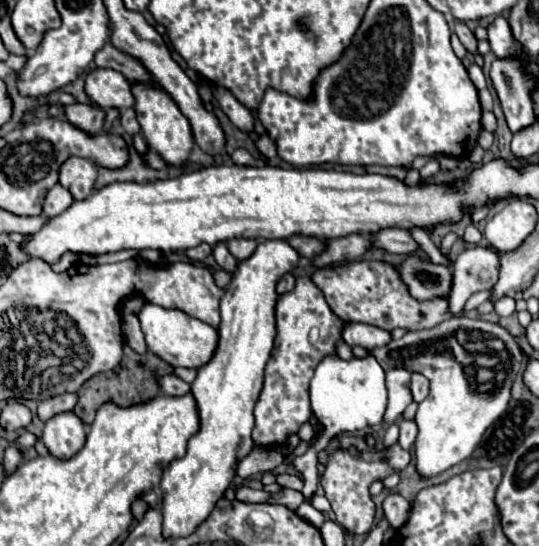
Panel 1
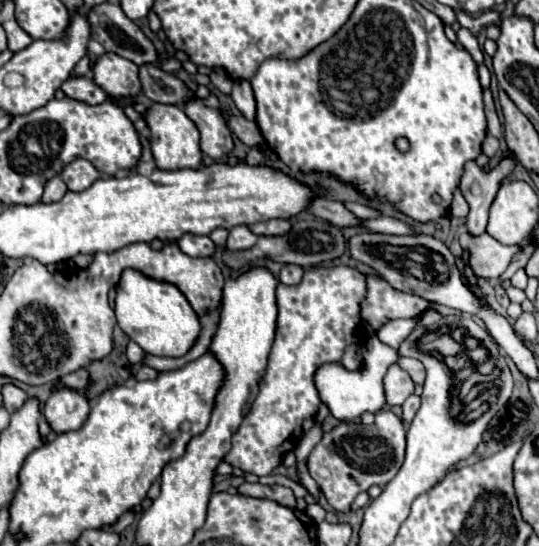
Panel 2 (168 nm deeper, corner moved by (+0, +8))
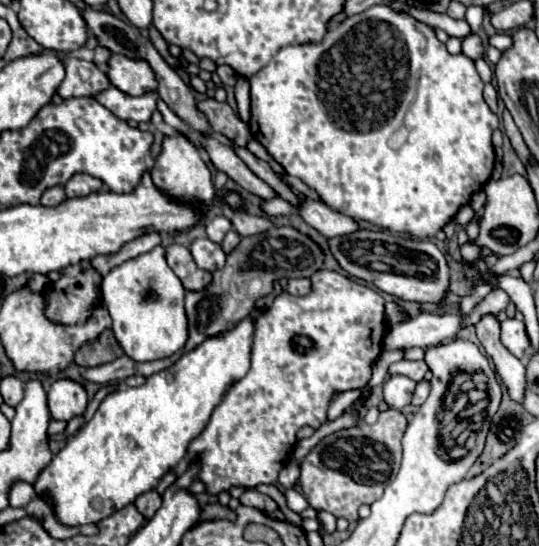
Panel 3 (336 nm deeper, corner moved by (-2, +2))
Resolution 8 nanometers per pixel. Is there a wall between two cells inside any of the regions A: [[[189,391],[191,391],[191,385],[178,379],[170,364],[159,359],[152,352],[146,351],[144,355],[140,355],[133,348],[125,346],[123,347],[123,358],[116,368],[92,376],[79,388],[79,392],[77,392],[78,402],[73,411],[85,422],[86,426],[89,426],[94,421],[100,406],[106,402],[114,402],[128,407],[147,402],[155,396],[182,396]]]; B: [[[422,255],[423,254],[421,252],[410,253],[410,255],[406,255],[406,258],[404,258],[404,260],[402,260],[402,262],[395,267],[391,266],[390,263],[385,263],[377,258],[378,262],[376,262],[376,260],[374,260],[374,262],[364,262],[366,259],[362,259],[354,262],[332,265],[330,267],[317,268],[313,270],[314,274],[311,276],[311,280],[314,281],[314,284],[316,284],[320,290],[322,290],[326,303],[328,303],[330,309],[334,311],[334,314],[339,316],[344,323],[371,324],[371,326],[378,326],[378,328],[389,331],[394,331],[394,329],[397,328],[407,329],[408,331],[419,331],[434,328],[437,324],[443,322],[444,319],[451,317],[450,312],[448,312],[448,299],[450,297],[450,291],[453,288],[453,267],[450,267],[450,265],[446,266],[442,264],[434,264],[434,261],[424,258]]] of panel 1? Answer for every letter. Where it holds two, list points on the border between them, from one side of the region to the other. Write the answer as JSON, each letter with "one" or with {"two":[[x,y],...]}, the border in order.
{"A":{"two":[[172,373],[162,375],[155,381],[161,394]]},"B":{"two":[[395,267],[394,270],[402,285],[415,299],[447,299]]}}

